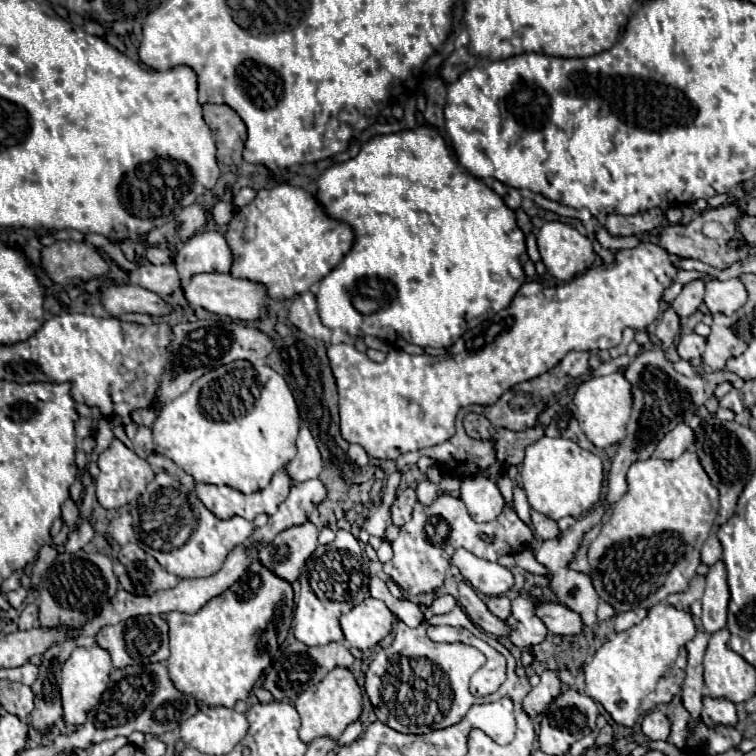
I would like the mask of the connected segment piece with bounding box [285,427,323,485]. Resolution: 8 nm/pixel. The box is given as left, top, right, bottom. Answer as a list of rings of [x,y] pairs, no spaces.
[[[303,427],[299,431],[297,449],[299,449],[297,451],[297,457],[293,459],[293,463],[289,463],[289,467],[285,467],[287,469],[287,475],[293,481],[293,485],[319,477],[321,467],[323,467],[321,455],[319,455],[319,449],[317,449],[317,443],[311,437],[311,433],[309,433],[307,427]]]

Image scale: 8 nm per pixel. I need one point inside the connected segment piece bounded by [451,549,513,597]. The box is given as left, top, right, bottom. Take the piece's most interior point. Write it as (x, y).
(491, 579)

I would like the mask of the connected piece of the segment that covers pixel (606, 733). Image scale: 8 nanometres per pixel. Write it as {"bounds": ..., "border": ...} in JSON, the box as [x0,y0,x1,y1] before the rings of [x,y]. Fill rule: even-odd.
{"bounds":[593,725,613,749],"border":[[[605,725],[605,727],[599,731],[599,735],[595,737],[593,749],[601,749],[601,747],[605,747],[605,745],[611,745],[611,741],[613,741],[613,729],[611,729],[609,725]]]}

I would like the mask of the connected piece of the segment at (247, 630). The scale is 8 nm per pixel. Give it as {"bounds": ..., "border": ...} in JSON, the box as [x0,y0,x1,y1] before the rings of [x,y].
{"bounds":[167,559,293,709],"border":[[[255,559],[253,567],[227,591],[213,597],[205,603],[197,613],[187,615],[179,611],[171,611],[167,617],[169,625],[169,649],[171,655],[167,659],[167,671],[173,685],[193,697],[201,709],[205,707],[235,707],[237,701],[245,701],[255,681],[261,677],[263,669],[271,663],[271,651],[279,647],[279,637],[285,629],[291,627],[293,619],[293,589],[283,579],[277,579],[271,571],[265,571],[261,563]]]}

